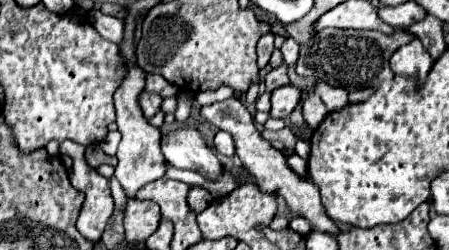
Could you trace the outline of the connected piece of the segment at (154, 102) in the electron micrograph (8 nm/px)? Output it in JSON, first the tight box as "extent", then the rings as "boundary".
{"extent":[140,92,162,118],"boundary":[[[144,92],[142,98],[140,98],[140,106],[142,106],[142,112],[146,118],[152,118],[160,106],[162,106],[162,96],[160,94],[150,94],[150,92]]]}

